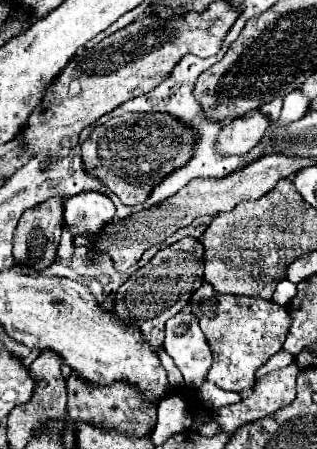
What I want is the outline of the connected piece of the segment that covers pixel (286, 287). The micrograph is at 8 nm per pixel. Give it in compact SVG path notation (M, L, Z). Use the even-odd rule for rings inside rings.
M285 279L285 281L279 283L279 287L277 287L275 295L273 295L273 301L279 303L279 305L287 305L287 303L291 303L293 295L297 295L297 287L291 281Z

